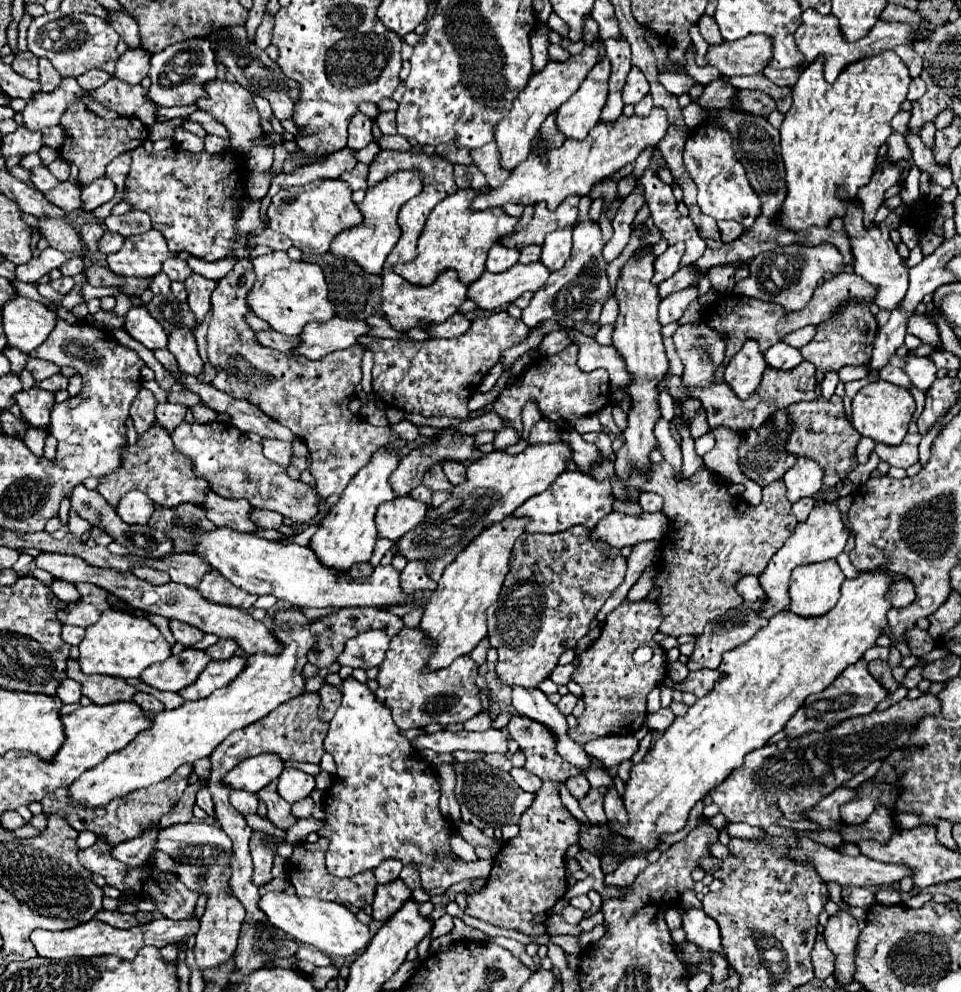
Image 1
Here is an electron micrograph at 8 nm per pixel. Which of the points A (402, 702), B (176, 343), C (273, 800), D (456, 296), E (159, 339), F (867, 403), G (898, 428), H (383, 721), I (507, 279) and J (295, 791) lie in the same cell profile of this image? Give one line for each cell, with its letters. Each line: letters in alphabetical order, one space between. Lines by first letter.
A
B
C
D
E
F G
H
I
J

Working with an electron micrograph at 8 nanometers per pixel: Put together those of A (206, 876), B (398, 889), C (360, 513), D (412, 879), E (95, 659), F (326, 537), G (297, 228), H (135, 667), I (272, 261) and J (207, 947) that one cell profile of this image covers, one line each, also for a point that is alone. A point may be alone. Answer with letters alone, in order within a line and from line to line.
A J
B
C F
D
E H
G
I

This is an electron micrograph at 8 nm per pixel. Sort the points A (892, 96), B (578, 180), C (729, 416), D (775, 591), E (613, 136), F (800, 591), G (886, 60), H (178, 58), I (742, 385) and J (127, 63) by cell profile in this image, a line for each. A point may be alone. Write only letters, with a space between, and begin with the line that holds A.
A G
B E
C
D
F
H
I
J

